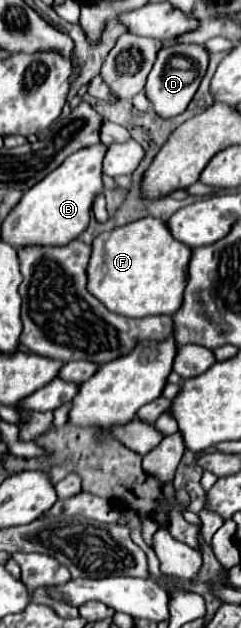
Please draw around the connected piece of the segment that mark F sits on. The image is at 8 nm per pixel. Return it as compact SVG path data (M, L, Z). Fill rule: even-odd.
M144 217L98 235L88 265L88 291L110 311L126 317L174 315L182 305L192 249L170 235L166 221Z

